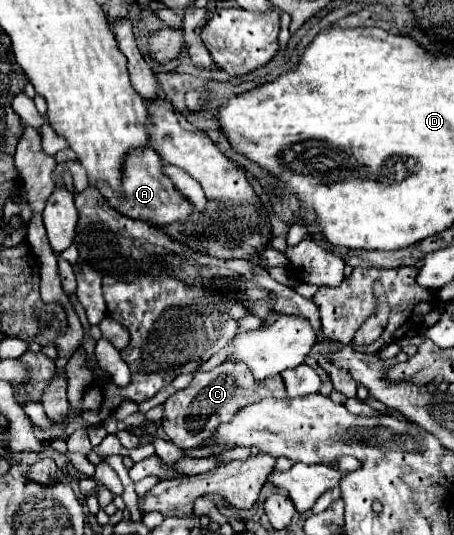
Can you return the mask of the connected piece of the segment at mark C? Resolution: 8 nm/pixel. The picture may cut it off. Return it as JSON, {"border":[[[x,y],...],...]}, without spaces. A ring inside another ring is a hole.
{"border":[[[227,361],[213,371],[197,371],[193,375],[193,381],[187,389],[171,395],[167,399],[165,407],[165,417],[163,417],[163,429],[167,437],[179,447],[179,449],[197,449],[207,445],[217,427],[221,423],[229,423],[237,411],[243,407],[257,403],[265,397],[275,397],[275,399],[287,399],[285,383],[281,375],[273,375],[263,379],[261,383],[255,381],[247,365]],[[189,405],[191,405],[191,415],[189,415]]]}

